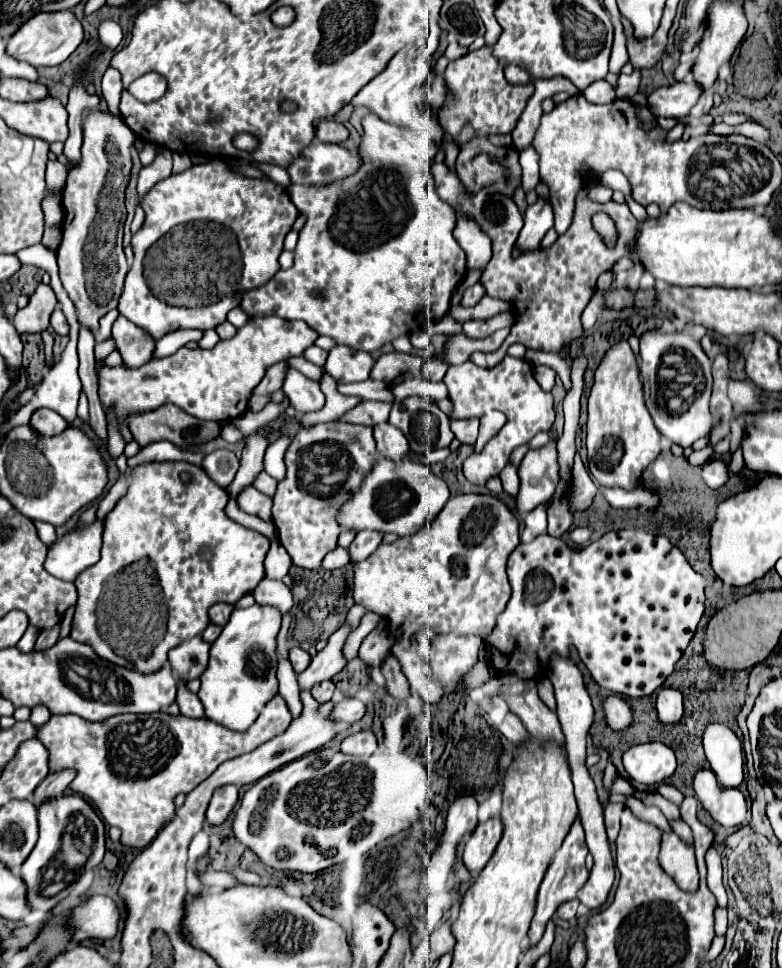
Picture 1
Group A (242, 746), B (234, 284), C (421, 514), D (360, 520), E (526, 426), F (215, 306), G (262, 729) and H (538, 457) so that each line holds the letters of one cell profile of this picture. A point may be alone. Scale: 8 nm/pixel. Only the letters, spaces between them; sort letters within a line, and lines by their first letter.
A G
B F
C D
E
H

